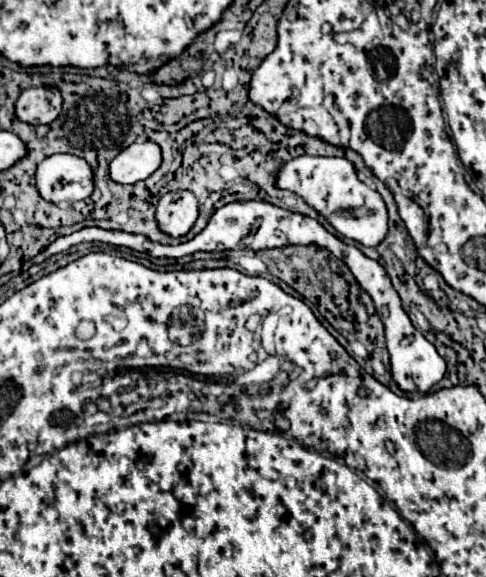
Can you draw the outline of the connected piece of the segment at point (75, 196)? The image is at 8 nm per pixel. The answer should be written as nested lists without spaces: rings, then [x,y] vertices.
[[[74,155],[46,157],[36,169],[36,189],[48,203],[82,201],[92,195],[92,169]]]

